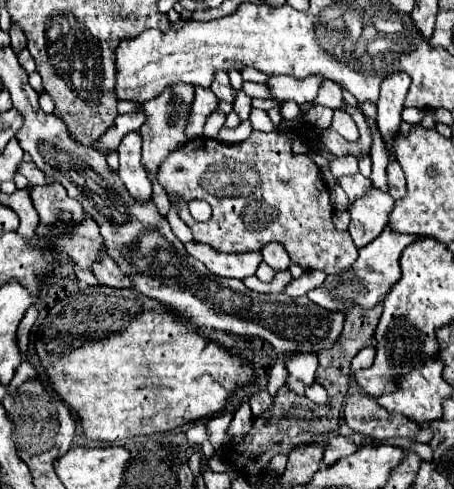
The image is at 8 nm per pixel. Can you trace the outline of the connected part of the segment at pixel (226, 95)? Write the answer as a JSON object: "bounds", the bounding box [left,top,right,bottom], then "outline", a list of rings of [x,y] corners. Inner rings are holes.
{"bounds":[209,75,235,103],"outline":[[[217,75],[217,77],[213,79],[213,85],[211,85],[209,89],[211,89],[211,91],[217,95],[217,99],[221,99],[221,101],[229,101],[229,103],[235,101],[235,89],[231,87],[227,75]]]}

